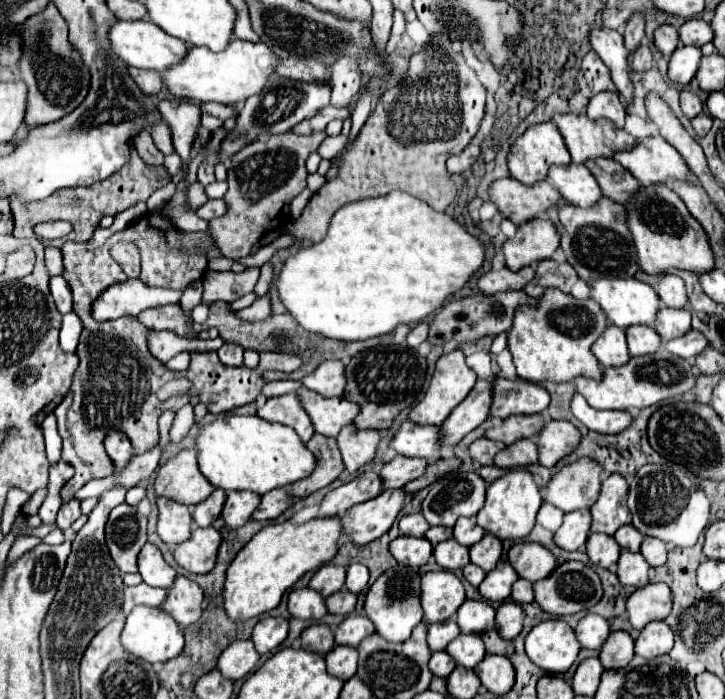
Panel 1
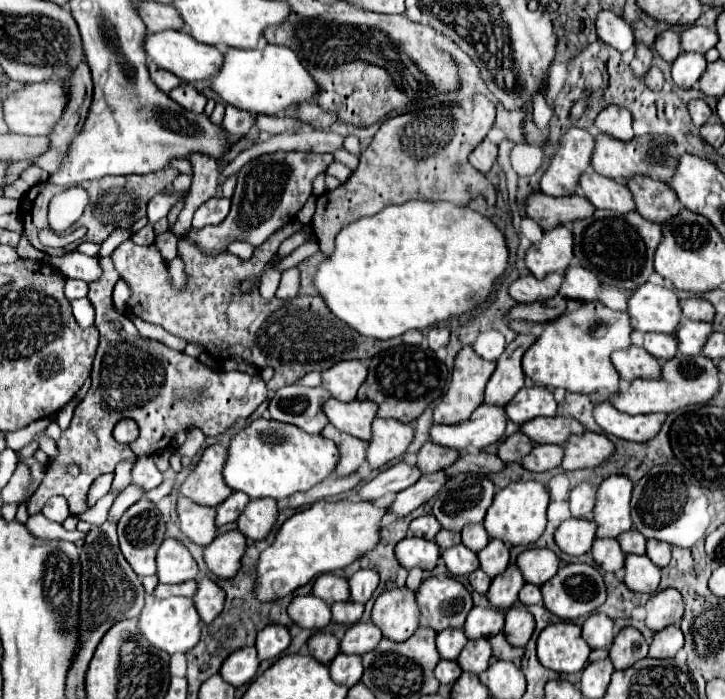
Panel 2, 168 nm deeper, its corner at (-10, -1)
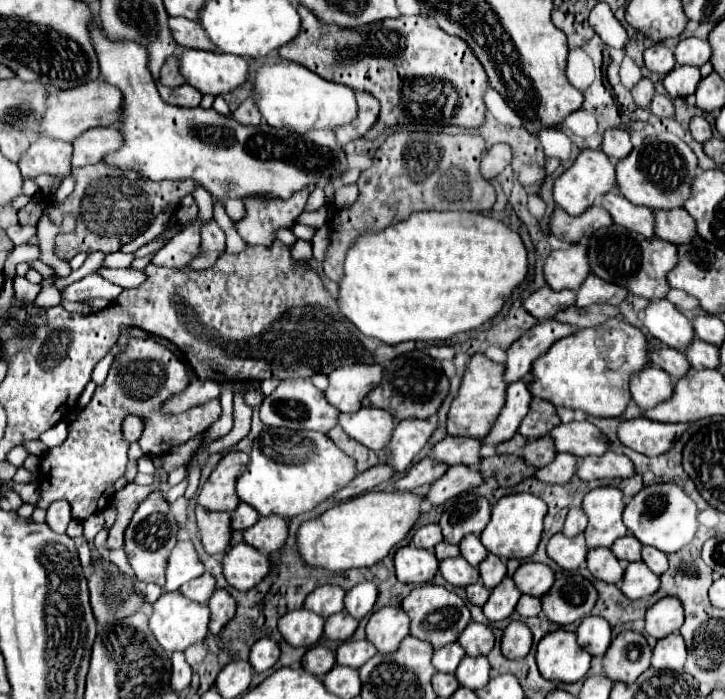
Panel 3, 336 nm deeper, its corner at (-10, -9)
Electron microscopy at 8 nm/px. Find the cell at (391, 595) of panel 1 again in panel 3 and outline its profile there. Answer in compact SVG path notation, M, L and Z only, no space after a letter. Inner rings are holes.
M383 607L371 615L365 633L379 653L393 653L403 637L409 635L409 617L401 607Z

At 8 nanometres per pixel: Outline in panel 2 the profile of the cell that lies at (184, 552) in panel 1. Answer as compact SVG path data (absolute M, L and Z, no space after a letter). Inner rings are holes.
M239 531L219 533L211 545L203 549L203 559L211 573L221 579L231 579L237 569L239 561L245 553L245 537Z

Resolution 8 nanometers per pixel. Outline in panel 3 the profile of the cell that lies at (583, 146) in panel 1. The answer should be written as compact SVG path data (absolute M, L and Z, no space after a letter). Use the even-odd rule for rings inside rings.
M661 133L651 137L649 145L635 147L631 155L617 163L617 187L619 193L635 205L651 207L655 211L671 211L683 207L683 203L689 199L697 169L697 155L691 151L691 147L673 133Z

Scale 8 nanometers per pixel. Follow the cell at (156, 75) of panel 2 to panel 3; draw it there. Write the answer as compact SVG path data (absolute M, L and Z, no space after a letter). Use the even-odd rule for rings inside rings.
M171 55L163 69L161 69L161 83L169 85L169 87L177 87L177 85L183 85L183 75L179 75L179 65L175 65L175 57Z

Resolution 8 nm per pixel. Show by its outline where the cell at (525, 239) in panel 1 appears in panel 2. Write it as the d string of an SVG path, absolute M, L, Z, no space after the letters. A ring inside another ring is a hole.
M559 225L543 233L543 239L533 243L525 253L525 265L537 279L551 271L565 271L573 259L573 233Z

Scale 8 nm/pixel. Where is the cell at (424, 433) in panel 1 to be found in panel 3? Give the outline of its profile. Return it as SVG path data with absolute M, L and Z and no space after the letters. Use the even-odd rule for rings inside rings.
M527 375L527 379L521 379L521 383L511 383L509 385L507 403L501 409L491 433L487 437L483 437L485 443L503 443L517 433L519 423L527 415L529 403L533 399L533 395L529 391L529 385L531 385L531 375Z

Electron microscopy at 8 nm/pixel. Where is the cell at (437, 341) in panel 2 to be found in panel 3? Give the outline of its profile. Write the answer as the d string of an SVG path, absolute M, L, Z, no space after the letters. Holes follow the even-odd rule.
M431 345L429 347L429 355L433 359L453 359L455 357L455 349L449 347L449 345Z

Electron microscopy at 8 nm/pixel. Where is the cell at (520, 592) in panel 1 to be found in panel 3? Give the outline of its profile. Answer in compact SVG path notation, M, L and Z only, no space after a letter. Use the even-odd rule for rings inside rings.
M521 595L515 611L521 617L537 617L541 613L541 601L537 597L531 597L531 595Z

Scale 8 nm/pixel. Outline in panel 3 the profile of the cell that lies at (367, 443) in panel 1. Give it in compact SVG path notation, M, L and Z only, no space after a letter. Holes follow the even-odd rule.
M411 417L411 419L399 421L395 431L393 431L391 443L377 453L379 463L391 465L399 473L407 471L411 467L413 459L417 457L417 453L431 439L435 429L437 429L437 419L435 417L429 417L429 419Z

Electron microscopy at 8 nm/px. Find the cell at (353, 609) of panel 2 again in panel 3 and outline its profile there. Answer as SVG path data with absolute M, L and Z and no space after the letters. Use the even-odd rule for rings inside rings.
M341 611L325 619L325 637L333 641L347 641L357 629L357 619L353 619L349 613Z

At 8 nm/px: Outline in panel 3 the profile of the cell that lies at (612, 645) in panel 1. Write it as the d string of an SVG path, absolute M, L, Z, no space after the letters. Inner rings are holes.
M619 633L603 655L603 673L611 681L635 683L635 679L651 667L651 647L641 633Z

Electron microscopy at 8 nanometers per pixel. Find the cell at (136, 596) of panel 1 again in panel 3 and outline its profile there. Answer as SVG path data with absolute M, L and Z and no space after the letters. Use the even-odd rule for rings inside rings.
M203 573L201 577L185 583L181 587L181 593L197 603L207 603L215 591L215 577L211 573Z

